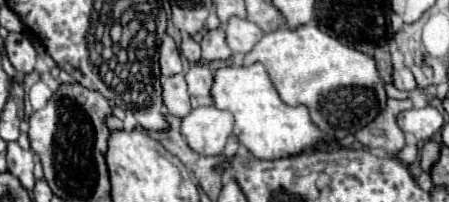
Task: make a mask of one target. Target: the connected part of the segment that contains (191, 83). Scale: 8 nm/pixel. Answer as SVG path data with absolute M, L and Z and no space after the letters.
M190 65L186 71L186 81L188 81L188 91L194 97L210 97L210 89L214 83L214 75L208 69L208 65Z

